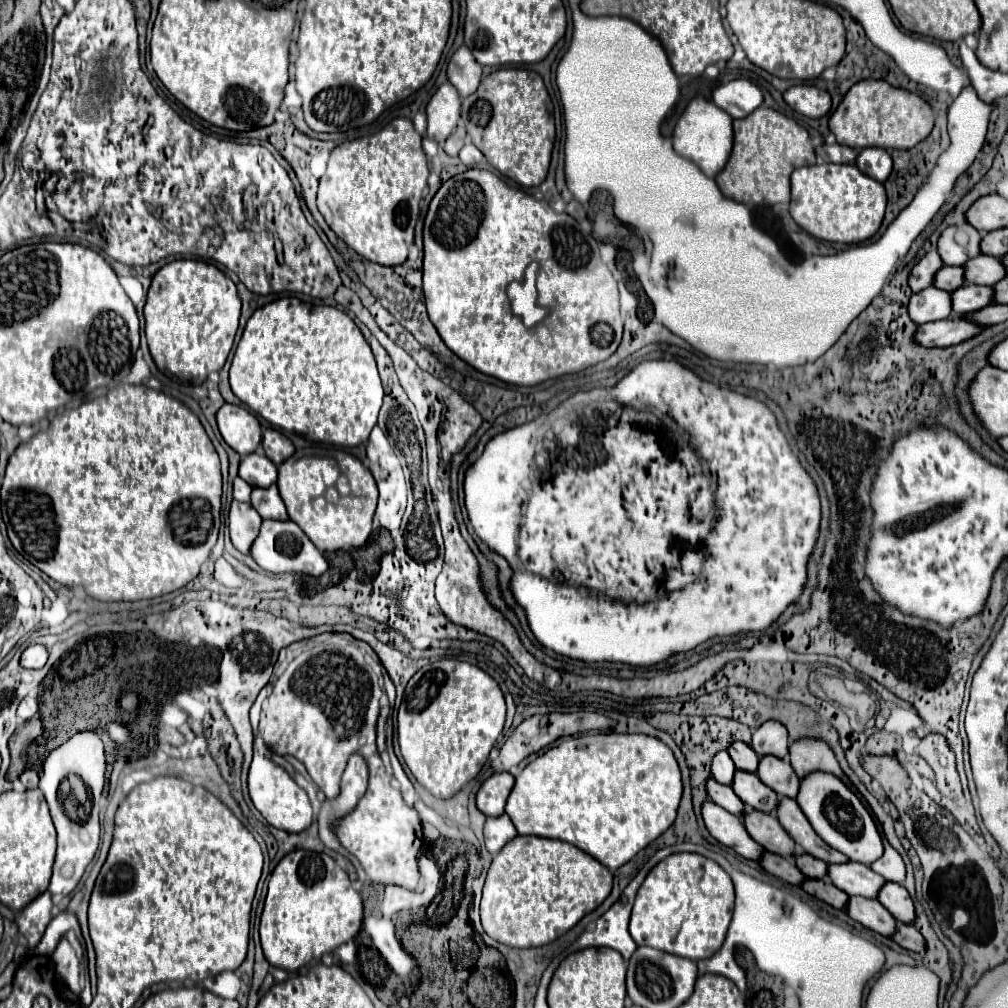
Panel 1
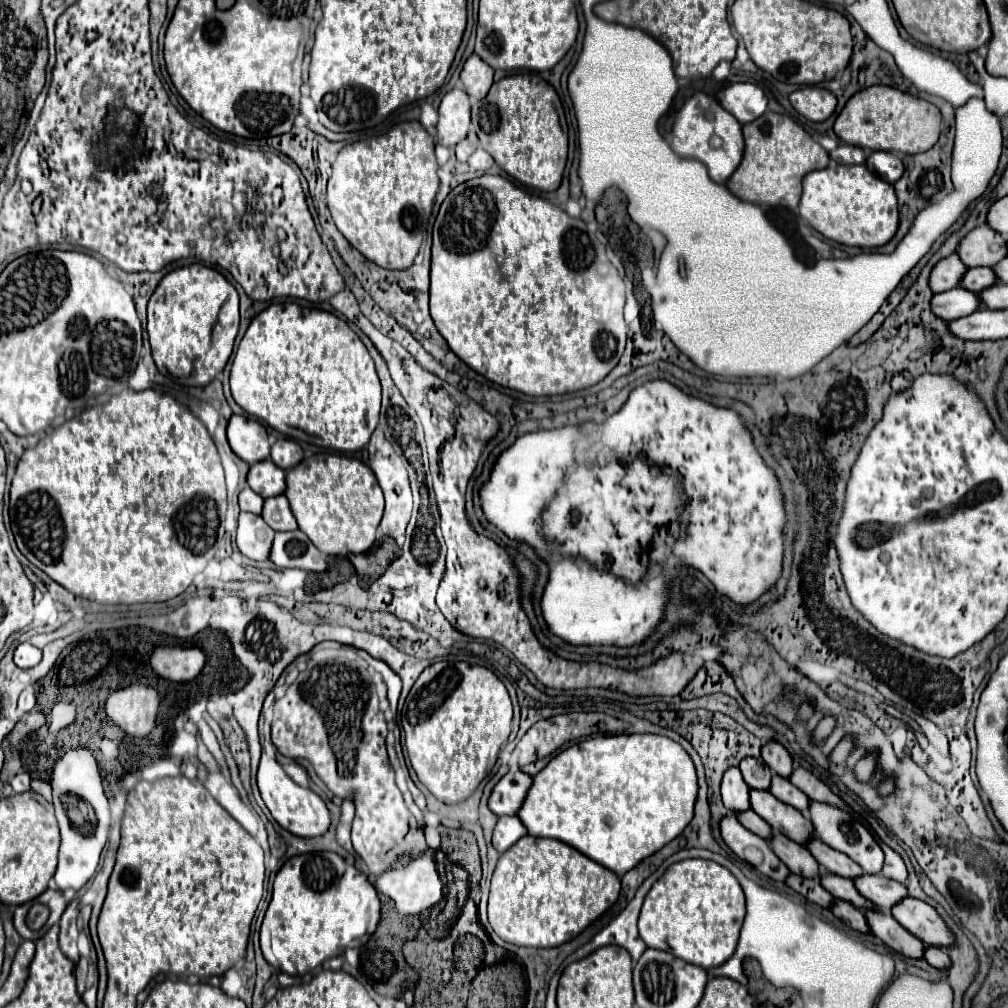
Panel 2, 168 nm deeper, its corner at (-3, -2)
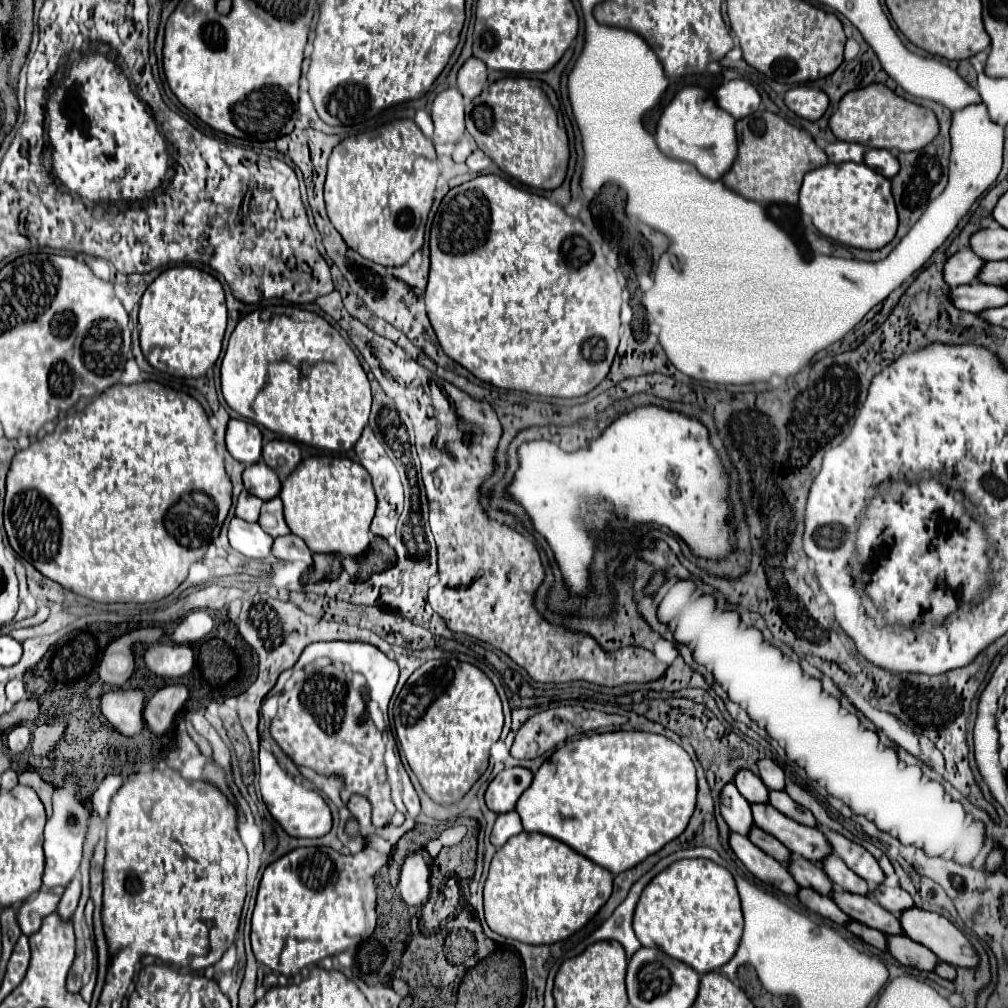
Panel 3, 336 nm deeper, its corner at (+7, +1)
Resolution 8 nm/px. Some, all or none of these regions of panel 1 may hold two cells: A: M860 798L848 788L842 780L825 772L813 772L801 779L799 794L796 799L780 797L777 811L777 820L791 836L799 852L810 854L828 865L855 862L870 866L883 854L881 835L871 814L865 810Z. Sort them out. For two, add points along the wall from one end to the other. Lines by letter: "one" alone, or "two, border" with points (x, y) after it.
A: two, border (796, 799), (796, 803), (812, 829), (828, 845), (842, 852), (850, 860)

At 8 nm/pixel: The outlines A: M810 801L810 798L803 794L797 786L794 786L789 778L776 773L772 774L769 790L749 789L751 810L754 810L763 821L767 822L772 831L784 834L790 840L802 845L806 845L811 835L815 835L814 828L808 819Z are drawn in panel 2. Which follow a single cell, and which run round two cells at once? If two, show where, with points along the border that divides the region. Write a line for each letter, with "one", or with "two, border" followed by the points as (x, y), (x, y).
A: two, border (768, 791), (779, 800), (791, 805), (807, 816)

